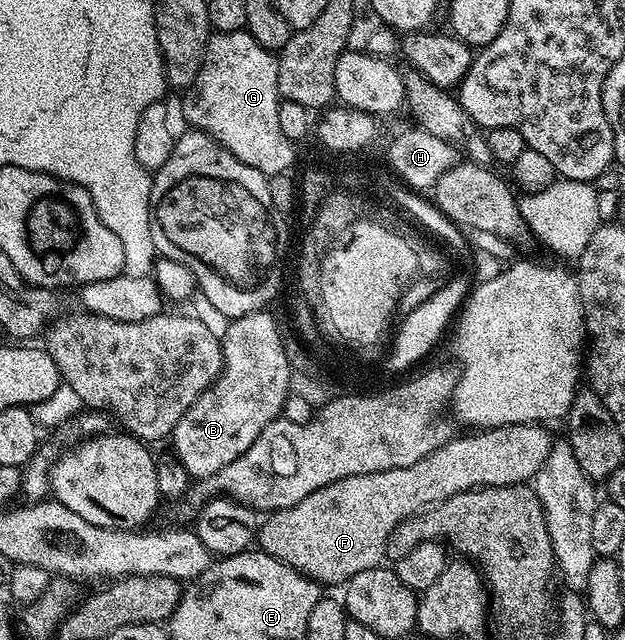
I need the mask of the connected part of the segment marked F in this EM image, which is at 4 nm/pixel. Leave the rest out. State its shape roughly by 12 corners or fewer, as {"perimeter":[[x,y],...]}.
{"perimeter":[[543,424],[455,436],[269,512],[258,545],[321,586],[385,560],[451,496],[523,485]]}

